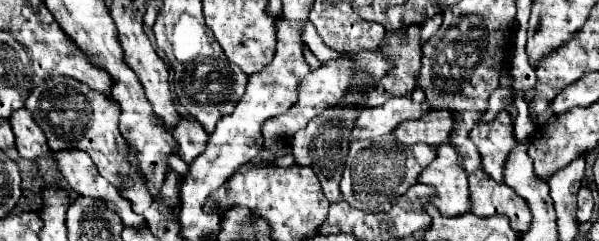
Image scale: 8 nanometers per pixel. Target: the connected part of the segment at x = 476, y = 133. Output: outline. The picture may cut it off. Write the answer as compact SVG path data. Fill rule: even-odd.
M501 111L493 123L475 125L469 137L483 157L483 171L491 175L497 183L503 183L505 159L509 157L509 151L517 141L509 111Z

